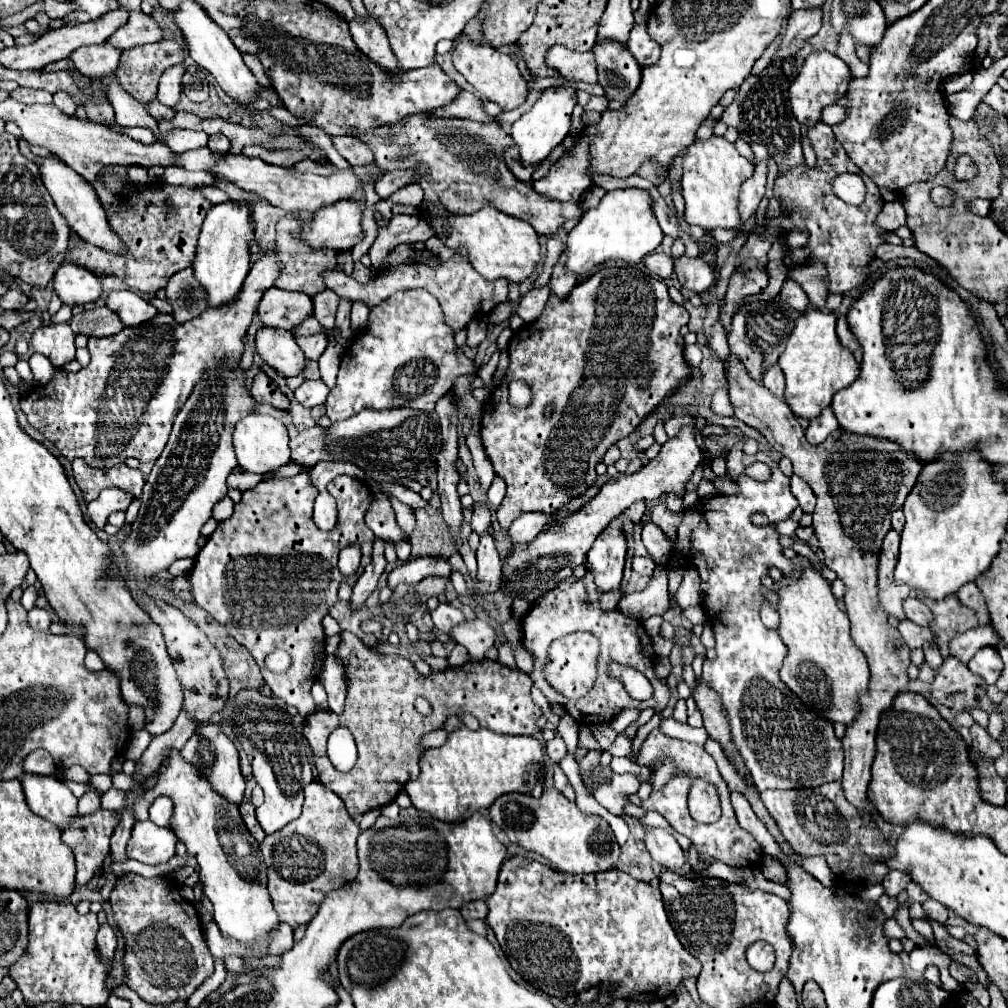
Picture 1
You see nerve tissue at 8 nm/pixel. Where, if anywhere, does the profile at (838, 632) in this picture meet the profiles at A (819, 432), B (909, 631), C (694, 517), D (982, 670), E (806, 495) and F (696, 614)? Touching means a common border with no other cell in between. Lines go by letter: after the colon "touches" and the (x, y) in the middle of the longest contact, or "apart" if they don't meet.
A: apart
B: apart
C: touches (789, 687)
D: apart
E: apart
F: apart

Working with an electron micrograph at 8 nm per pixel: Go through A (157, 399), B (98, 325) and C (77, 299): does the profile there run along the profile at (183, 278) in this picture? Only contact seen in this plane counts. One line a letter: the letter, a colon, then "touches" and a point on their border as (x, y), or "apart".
A: touches (187, 320)
B: apart
C: apart

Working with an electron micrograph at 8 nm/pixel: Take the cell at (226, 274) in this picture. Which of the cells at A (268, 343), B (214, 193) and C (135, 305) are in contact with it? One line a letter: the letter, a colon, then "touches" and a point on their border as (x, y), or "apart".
A: apart
B: touches (221, 202)
C: apart

